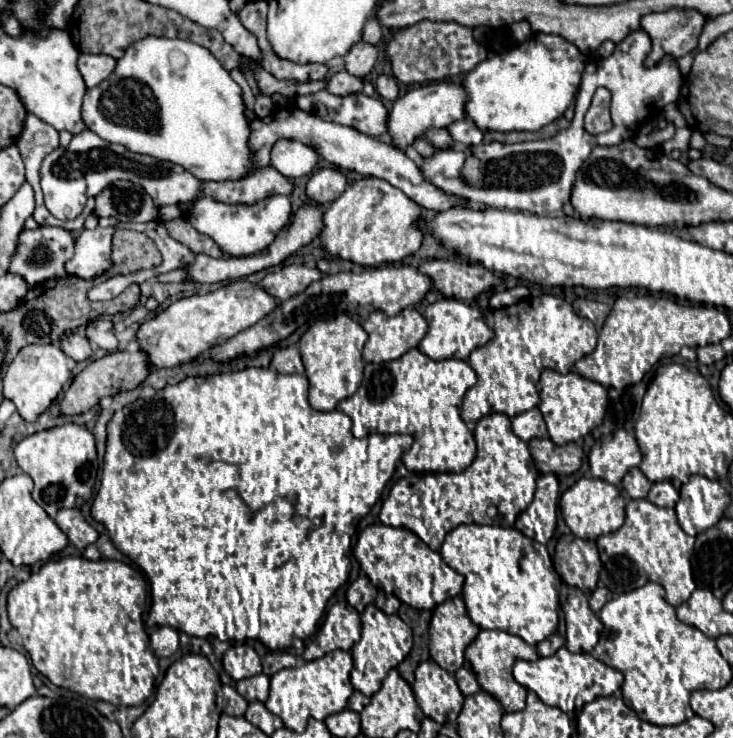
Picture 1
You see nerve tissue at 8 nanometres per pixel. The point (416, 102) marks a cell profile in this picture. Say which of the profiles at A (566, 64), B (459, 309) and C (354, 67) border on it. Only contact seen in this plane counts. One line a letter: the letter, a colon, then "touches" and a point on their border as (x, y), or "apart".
A: touches (466, 97)
B: apart
C: apart

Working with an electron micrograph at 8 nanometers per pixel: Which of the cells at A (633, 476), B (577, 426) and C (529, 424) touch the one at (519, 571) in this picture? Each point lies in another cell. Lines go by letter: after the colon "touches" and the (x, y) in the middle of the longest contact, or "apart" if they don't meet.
A: apart
B: apart
C: apart

